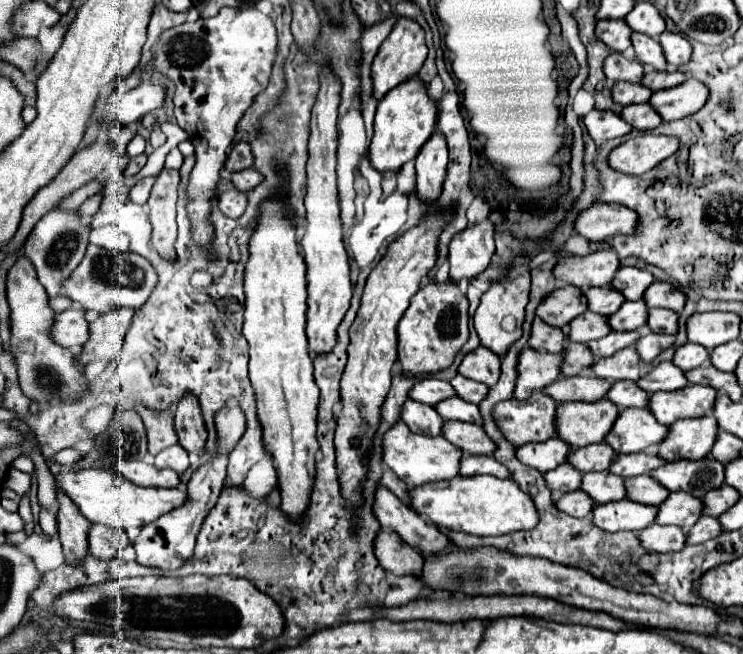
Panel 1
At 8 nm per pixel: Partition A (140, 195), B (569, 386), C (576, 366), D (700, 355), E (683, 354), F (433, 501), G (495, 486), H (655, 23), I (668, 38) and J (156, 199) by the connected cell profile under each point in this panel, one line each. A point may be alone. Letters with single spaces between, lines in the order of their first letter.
A
B
C
D E
F G
H
I
J

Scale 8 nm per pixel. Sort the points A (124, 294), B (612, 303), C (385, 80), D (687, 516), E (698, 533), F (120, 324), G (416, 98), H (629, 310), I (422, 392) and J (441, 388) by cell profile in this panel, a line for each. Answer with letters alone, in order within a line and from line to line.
A
B
C
D
E
F
G
H
I J

